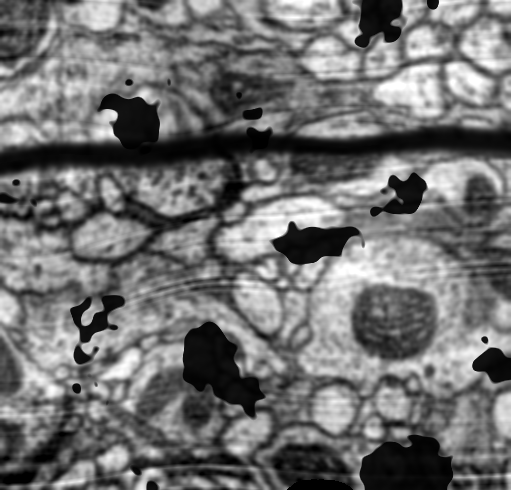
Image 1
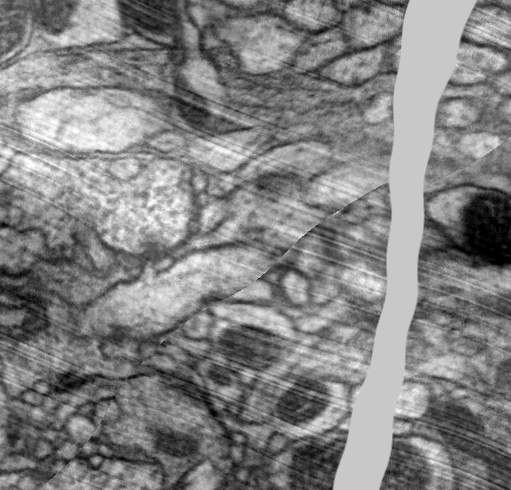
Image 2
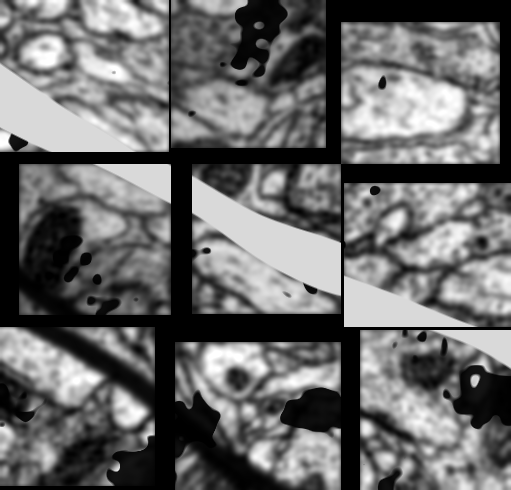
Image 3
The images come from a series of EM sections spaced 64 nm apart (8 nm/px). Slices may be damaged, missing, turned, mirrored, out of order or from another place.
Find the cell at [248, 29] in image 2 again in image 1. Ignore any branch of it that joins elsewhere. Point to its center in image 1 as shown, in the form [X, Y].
[328, 60]

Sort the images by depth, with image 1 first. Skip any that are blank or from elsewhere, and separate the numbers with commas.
1, 3, 2

